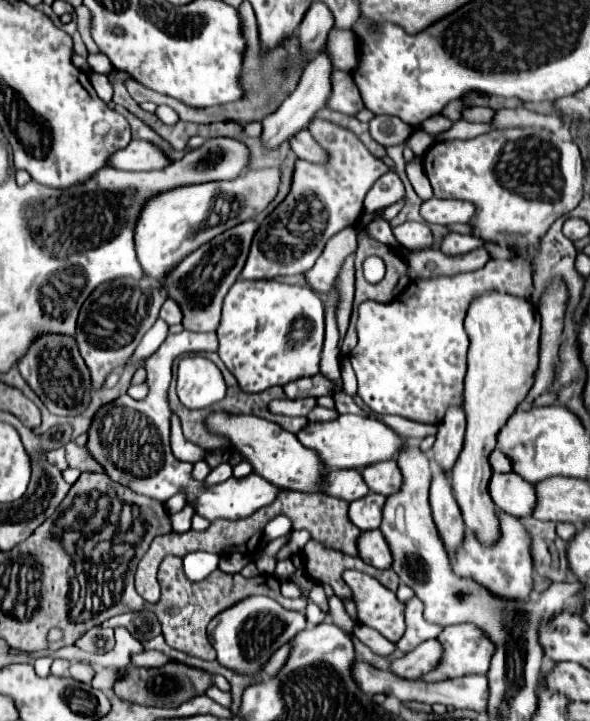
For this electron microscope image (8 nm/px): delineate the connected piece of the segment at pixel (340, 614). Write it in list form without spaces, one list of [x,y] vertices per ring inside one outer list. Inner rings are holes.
[[[329,596],[327,598],[329,600],[329,614],[331,614],[331,622],[333,624],[341,624],[343,626],[343,630],[347,630],[347,632],[353,632],[353,628],[355,628],[355,622],[349,618],[349,614],[345,612],[345,608],[343,608],[343,602],[337,598],[337,596]]]

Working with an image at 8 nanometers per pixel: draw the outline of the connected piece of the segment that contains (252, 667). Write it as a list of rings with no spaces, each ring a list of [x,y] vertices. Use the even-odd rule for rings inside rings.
[[[249,596],[249,600],[219,612],[219,616],[211,620],[209,628],[209,638],[217,650],[217,660],[229,670],[255,676],[255,672],[271,658],[277,648],[291,642],[291,638],[305,628],[305,616],[301,612],[285,610],[267,596]]]

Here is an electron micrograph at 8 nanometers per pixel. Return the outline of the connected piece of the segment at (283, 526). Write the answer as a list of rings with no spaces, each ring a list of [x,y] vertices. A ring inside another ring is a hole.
[[[277,516],[265,526],[265,536],[263,538],[267,542],[271,542],[275,538],[281,538],[281,536],[289,534],[289,532],[291,532],[291,520],[287,516]]]

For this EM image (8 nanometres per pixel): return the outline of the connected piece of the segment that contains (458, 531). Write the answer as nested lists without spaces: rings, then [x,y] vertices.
[[[435,470],[435,474],[433,474],[431,510],[433,510],[433,520],[437,526],[437,532],[447,548],[447,554],[453,560],[455,552],[459,550],[459,544],[463,542],[465,524],[461,518],[461,510],[451,492],[451,480],[441,470]]]

